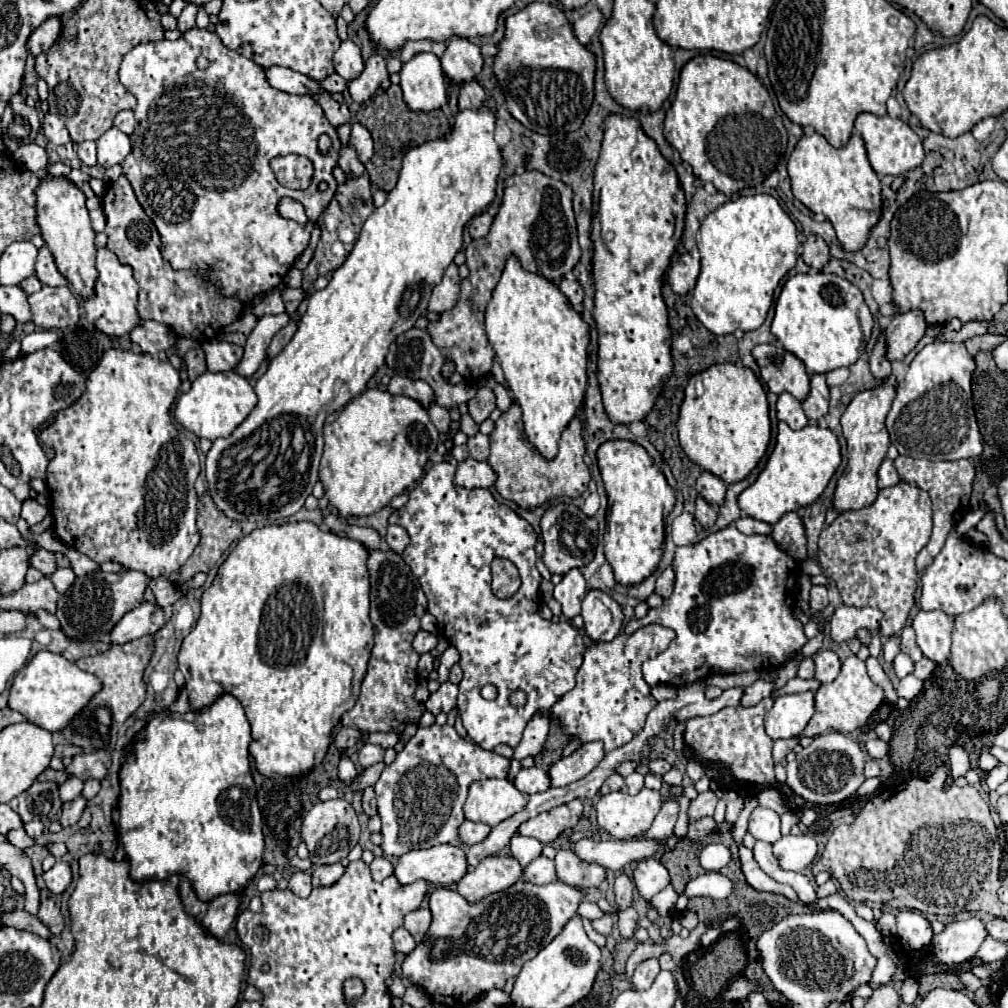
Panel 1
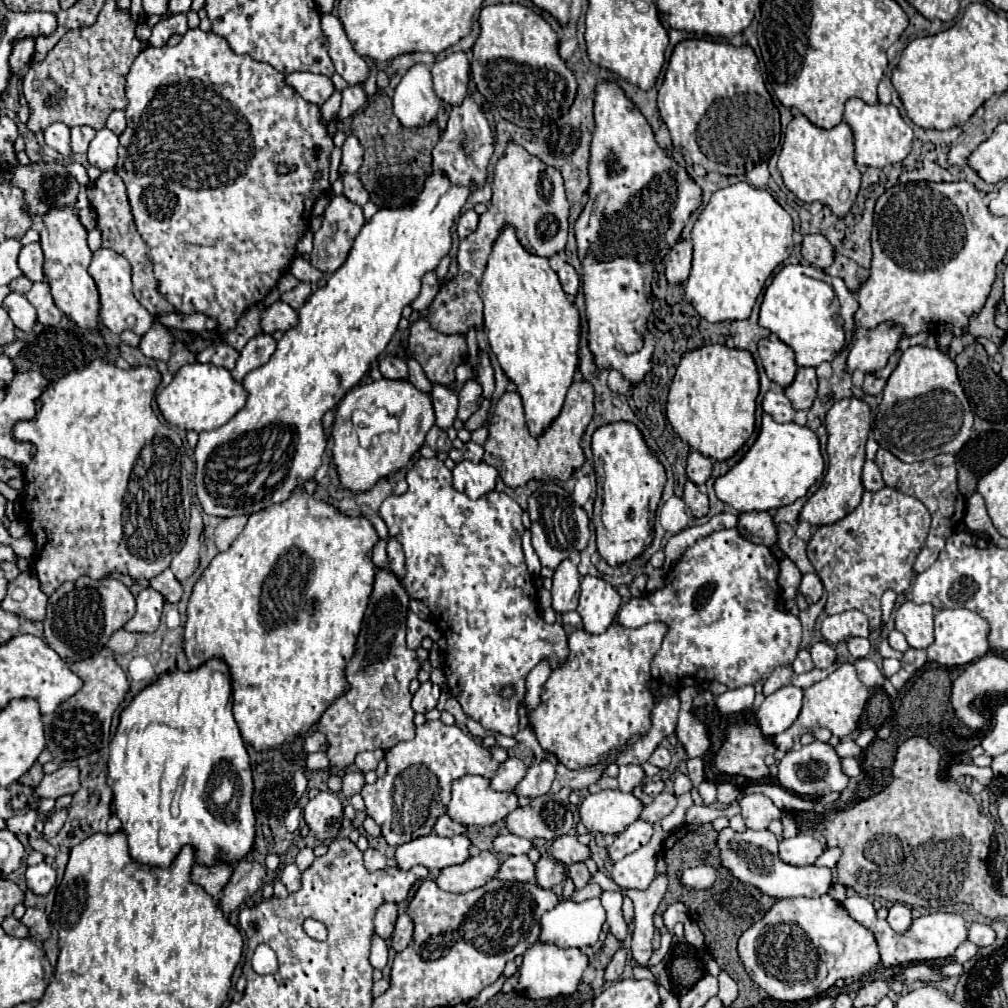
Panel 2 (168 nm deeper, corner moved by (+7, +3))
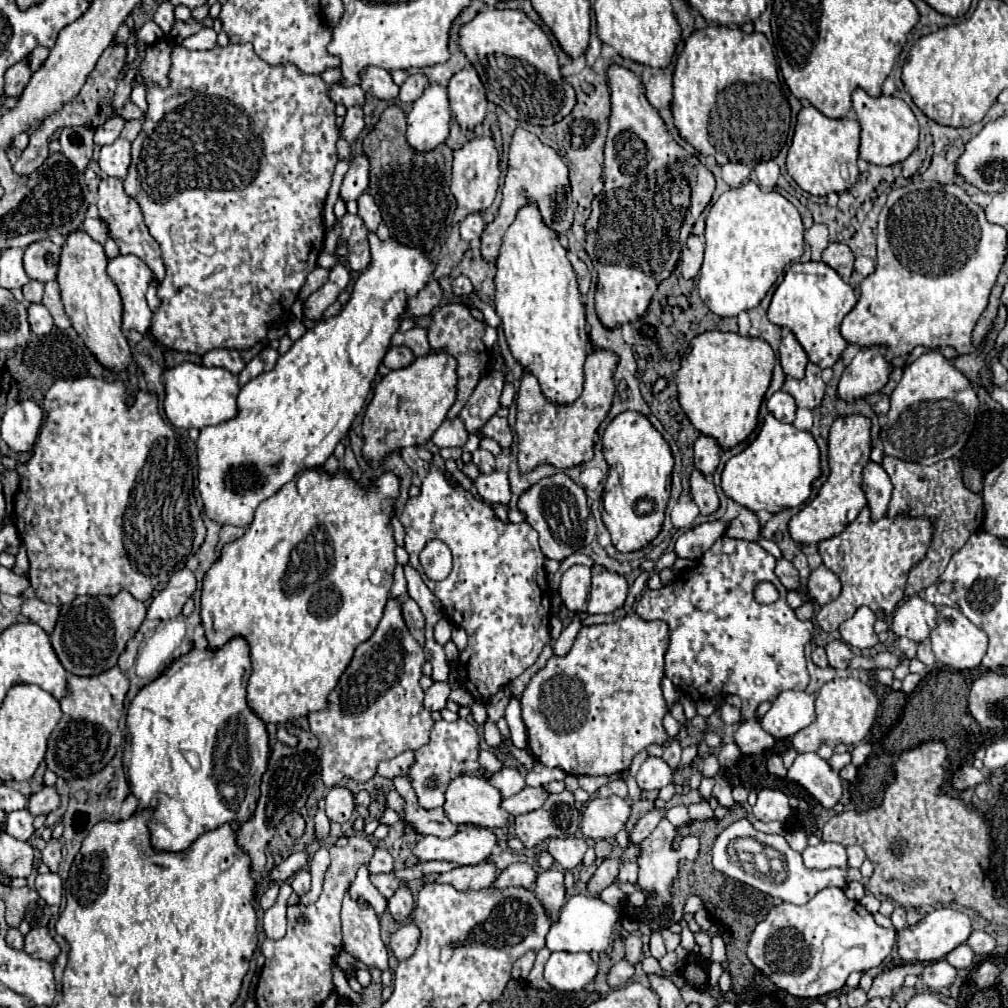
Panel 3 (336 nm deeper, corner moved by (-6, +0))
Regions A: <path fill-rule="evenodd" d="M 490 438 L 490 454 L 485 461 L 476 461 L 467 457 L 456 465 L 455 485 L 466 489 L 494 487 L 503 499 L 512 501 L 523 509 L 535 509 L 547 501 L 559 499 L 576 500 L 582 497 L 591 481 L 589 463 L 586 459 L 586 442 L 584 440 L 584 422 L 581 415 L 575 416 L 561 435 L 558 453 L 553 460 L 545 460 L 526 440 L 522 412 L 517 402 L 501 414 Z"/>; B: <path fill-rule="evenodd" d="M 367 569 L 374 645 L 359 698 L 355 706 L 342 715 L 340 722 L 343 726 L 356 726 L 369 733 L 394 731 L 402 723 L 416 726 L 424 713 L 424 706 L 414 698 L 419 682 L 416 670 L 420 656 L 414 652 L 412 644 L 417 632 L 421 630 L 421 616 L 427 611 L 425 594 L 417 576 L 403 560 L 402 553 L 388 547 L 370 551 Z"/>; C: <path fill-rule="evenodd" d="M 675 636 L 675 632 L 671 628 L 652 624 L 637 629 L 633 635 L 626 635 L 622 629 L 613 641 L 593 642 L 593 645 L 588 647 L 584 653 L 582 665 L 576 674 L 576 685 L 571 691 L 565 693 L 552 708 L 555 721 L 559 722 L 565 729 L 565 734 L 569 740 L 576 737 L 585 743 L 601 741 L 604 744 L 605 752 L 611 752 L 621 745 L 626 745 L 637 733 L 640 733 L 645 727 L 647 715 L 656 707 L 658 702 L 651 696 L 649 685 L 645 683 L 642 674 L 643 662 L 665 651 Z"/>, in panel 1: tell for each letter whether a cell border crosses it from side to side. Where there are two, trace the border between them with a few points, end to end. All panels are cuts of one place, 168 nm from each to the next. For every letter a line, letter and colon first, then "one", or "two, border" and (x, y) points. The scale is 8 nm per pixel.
A: two, border (485, 462), (492, 468), (495, 475), (493, 485)
B: one
C: one

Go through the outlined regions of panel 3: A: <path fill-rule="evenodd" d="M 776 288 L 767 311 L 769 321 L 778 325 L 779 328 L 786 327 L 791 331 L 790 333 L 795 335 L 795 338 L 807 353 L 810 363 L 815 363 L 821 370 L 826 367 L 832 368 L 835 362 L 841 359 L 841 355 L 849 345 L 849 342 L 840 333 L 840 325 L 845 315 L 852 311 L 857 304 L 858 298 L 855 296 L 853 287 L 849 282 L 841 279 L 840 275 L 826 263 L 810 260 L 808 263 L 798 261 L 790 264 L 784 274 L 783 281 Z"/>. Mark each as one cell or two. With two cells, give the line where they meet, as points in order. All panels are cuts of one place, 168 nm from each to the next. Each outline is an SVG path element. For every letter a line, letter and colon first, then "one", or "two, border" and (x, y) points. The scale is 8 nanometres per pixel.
A: one

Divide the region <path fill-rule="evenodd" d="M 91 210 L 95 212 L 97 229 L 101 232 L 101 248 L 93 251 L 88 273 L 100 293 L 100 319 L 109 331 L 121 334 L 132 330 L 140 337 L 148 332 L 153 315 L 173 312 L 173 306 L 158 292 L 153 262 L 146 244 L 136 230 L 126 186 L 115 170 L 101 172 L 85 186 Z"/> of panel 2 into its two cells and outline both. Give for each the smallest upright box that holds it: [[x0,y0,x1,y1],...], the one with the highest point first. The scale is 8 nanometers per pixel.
[[85,170,173,315],[88,248,153,337]]

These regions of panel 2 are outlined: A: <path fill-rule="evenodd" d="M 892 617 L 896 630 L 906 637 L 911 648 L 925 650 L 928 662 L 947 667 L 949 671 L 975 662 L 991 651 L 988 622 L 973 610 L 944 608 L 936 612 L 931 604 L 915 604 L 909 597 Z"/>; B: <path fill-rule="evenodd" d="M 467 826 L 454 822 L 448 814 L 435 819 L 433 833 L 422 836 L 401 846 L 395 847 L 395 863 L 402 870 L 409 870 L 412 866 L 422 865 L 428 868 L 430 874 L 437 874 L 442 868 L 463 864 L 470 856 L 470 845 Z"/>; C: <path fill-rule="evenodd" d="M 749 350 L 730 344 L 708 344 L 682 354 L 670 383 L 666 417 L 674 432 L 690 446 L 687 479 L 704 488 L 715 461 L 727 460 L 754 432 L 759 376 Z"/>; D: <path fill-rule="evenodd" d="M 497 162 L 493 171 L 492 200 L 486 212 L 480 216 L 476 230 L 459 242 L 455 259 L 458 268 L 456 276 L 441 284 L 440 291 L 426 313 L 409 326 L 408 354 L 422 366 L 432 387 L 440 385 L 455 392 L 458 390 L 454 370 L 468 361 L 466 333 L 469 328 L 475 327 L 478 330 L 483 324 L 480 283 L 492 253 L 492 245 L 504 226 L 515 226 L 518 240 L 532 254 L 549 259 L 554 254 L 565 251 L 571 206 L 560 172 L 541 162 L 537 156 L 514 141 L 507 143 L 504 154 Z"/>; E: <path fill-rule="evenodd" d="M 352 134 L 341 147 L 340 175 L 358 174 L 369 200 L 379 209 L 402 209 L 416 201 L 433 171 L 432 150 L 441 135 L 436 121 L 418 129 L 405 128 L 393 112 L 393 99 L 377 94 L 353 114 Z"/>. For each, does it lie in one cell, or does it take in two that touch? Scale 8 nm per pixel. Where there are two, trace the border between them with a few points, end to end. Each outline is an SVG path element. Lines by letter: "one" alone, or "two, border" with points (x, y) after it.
A: two, border (936, 612), (933, 615), (933, 640), (925, 649)
B: two, border (432, 833), (440, 836), (458, 833), (465, 835)
C: two, border (691, 450), (695, 449), (704, 453), (714, 461)
D: two, border (425, 313), (429, 323), (434, 328), (446, 333), (465, 333)
E: two, border (352, 133), (363, 149), (362, 163), (358, 173)

